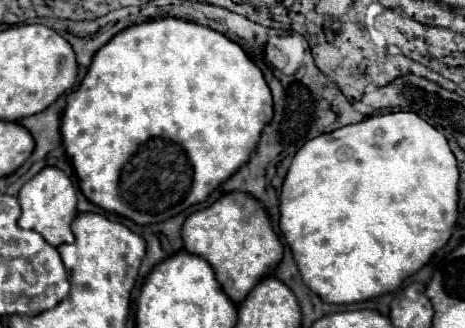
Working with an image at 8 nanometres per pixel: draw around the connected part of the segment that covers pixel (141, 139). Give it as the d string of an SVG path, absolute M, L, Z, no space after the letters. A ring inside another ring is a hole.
M155 18L155 20L121 30L93 56L93 62L81 86L75 92L71 92L67 98L67 108L61 120L61 136L63 136L65 152L71 158L71 164L79 178L79 188L89 202L97 204L107 212L125 216L135 224L153 224L153 222L169 220L193 204L205 202L219 184L223 184L249 160L261 136L261 130L265 124L271 122L271 116L273 116L273 100L271 100L267 82L263 80L263 74L259 72L259 68L247 58L243 48L239 48L239 44L235 44L221 32L215 32L195 22L187 22L179 18Z

